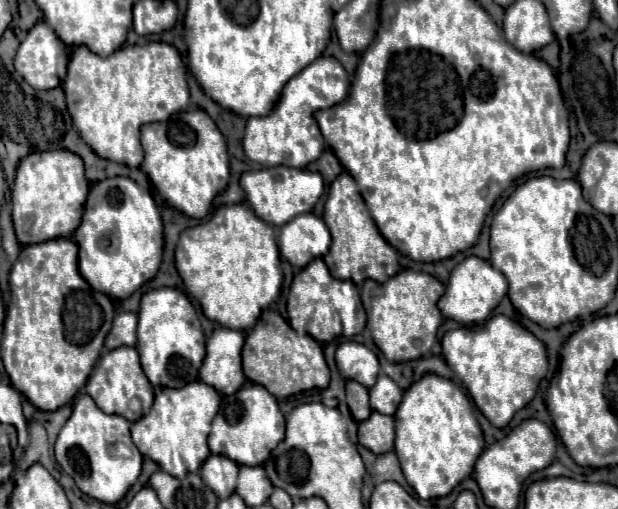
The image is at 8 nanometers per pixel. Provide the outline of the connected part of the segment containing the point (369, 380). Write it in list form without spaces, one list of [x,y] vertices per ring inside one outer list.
[[[342,342],[336,348],[336,364],[342,378],[356,380],[366,388],[376,382],[380,372],[376,354],[358,342]]]

